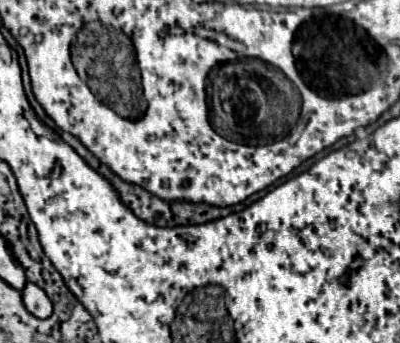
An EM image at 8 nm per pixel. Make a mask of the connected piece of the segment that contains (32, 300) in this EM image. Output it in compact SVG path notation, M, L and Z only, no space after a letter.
M27 283L21 293L23 293L23 303L31 315L39 319L47 319L51 315L53 305L41 287L37 287L35 283Z

